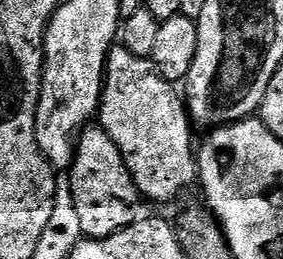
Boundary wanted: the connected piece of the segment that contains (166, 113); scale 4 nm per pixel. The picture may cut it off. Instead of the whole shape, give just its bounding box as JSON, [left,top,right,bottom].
[99,44,198,202]

